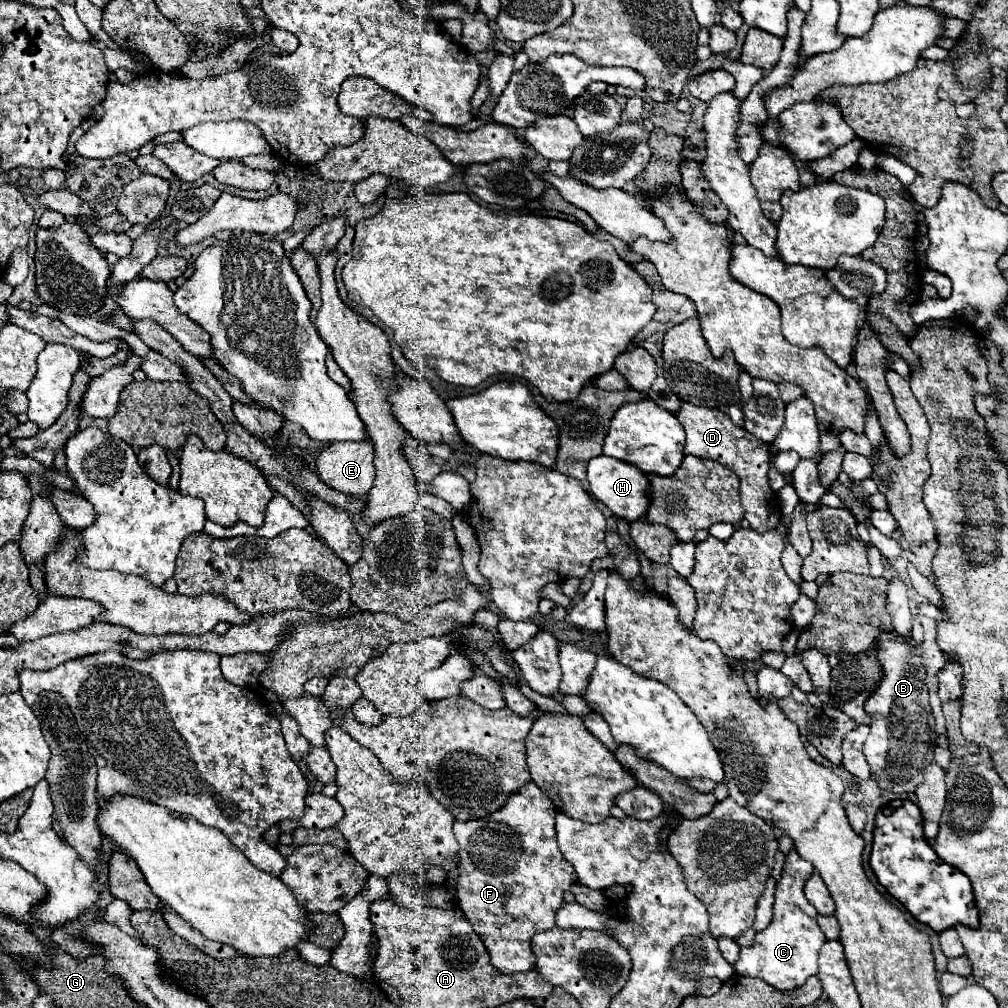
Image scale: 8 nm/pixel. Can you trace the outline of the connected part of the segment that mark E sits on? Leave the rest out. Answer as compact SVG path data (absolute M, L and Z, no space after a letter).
M340 441L340 443L330 443L318 457L318 477L332 489L344 493L344 495L356 495L362 497L372 489L372 481L376 477L374 469L374 447L372 441Z

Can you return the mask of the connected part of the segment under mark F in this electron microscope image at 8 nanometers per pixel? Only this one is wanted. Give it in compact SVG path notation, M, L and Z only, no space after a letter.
M530 781L498 811L472 821L454 821L460 845L458 905L484 941L492 965L502 973L534 969L532 937L556 927L556 909L562 907L564 893L578 879L556 843L554 817L552 801Z

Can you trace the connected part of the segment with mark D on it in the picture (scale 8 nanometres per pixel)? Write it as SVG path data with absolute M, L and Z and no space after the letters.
M684 403L682 409L676 413L678 421L686 429L686 455L696 455L702 459L714 459L720 465L734 471L740 479L740 501L746 511L746 519L750 521L750 527L758 533L766 533L768 529L776 527L780 523L780 511L778 501L774 499L774 491L768 483L768 447L764 441L748 433L744 427L738 427L732 423L732 419L716 409L708 407L696 407L690 403Z

